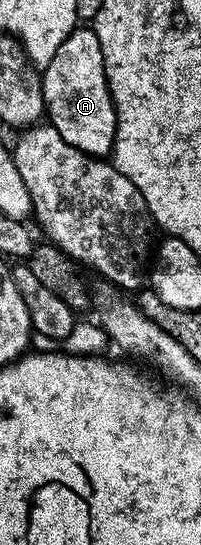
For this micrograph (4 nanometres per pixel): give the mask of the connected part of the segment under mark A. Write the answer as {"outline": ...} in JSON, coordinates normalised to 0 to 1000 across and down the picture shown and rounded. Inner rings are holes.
{"outline":[[[388,50],[313,72],[294,94],[274,94],[274,108],[214,123],[204,165],[239,228],[264,229],[353,270],[393,270],[393,277],[507,292],[557,283],[582,206],[522,136],[512,86],[493,86],[458,50]]]}

